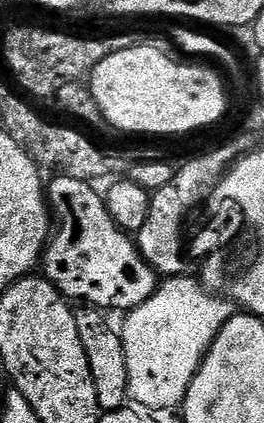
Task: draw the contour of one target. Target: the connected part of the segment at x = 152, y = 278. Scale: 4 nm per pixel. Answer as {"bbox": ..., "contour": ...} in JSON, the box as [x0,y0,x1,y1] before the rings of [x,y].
{"bbox":[41,176,160,312],"contour":[[[55,176],[52,179],[45,193],[55,223],[41,259],[42,269],[47,269],[45,271],[47,281],[53,283],[64,298],[68,300],[84,298],[87,301],[84,303],[88,307],[98,308],[104,312],[112,312],[111,310],[130,312],[145,304],[145,300],[149,300],[149,296],[153,296],[159,289],[160,275],[156,274],[153,267],[143,259],[132,235],[126,230],[121,230],[113,220],[113,216],[109,216],[104,195],[100,191],[98,194],[95,191],[96,187],[89,182],[62,176]]]}

